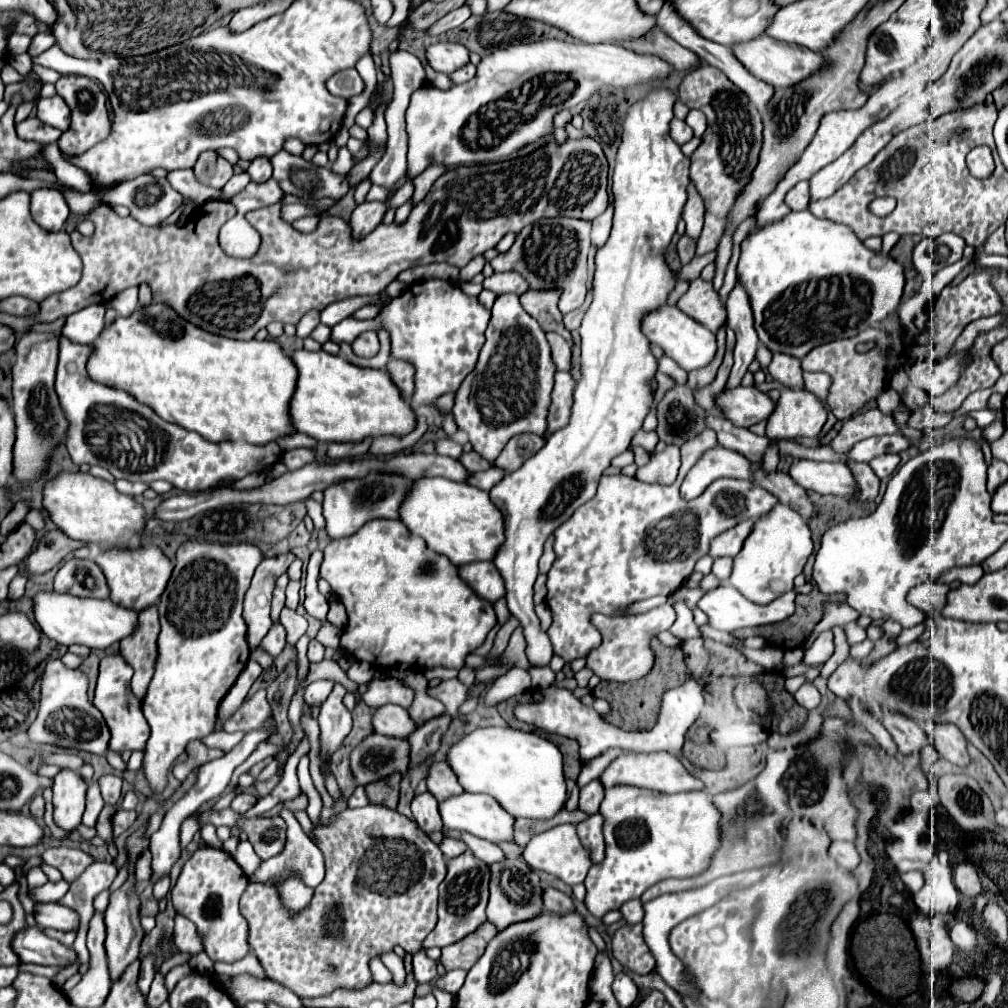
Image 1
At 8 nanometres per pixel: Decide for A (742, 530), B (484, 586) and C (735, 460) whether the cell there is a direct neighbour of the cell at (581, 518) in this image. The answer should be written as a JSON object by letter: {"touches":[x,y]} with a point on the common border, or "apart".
{"A":{"touches":[729,529]},"B":"apart","C":{"touches":[711,481]}}

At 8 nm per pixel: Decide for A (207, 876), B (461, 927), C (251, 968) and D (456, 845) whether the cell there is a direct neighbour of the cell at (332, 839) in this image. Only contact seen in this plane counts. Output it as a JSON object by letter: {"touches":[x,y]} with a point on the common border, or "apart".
{"A":{"touches":[245,917]},"B":{"touches":[437,904]},"C":{"touches":[260,963]},"D":{"touches":[442,852]}}

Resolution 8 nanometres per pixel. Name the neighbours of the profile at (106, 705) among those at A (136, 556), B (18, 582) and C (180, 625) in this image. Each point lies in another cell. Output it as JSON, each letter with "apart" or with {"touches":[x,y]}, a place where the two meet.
{"A":"apart","B":"apart","C":{"touches":[147,723]}}

